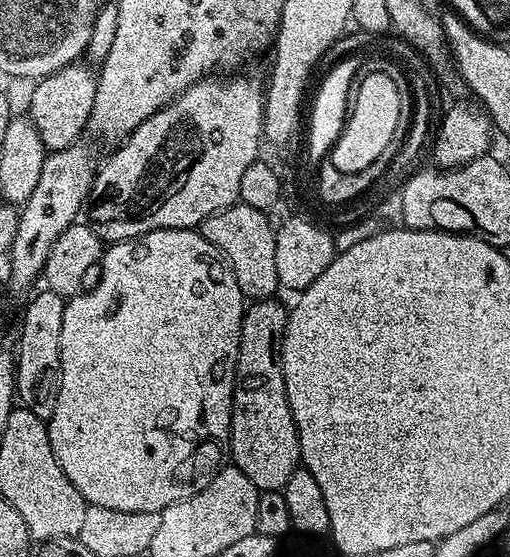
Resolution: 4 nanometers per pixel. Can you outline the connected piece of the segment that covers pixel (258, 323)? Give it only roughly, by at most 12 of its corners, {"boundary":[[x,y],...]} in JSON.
{"boundary":[[289,306],[245,308],[230,457],[257,489],[301,464],[282,375]]}

